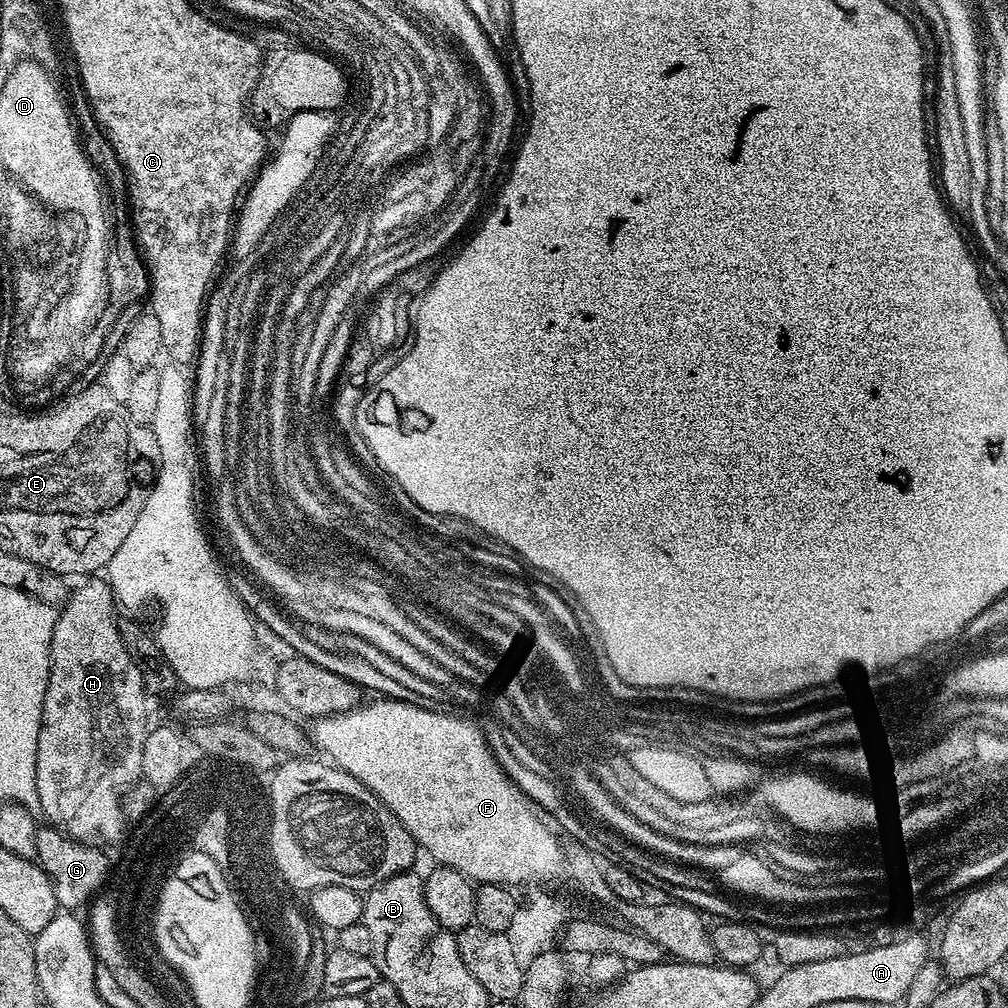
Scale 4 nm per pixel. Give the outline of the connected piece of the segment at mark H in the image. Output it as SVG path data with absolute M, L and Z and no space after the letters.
M88 578L83 582L77 583L80 585L78 585L77 588L73 587L71 589L68 599L64 601L56 618L54 634L52 635L52 645L50 646L50 666L52 669L50 670L50 678L48 679L48 685L46 686L46 698L44 699L44 705L42 706L42 722L40 723L40 733L38 734L38 754L36 755L36 785L38 786L38 798L40 799L40 812L42 813L42 816L45 816L45 818L48 819L45 821L47 821L51 827L59 828L65 836L70 836L73 840L80 841L81 844L105 846L104 844L110 843L111 840L118 839L120 836L120 831L123 830L124 824L126 825L126 817L122 807L124 793L127 792L133 784L137 783L141 777L143 777L143 748L146 746L146 738L150 729L150 723L148 723L148 703L150 703L150 697L148 693L144 691L144 683L142 682L142 674L140 673L139 666L137 666L130 658L130 654L126 650L126 646L118 634L118 615L116 616L116 604L118 608L118 600L114 595L113 585L109 583L107 579L105 579L106 581L96 579L100 578Z

